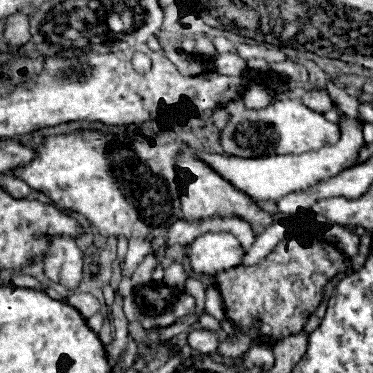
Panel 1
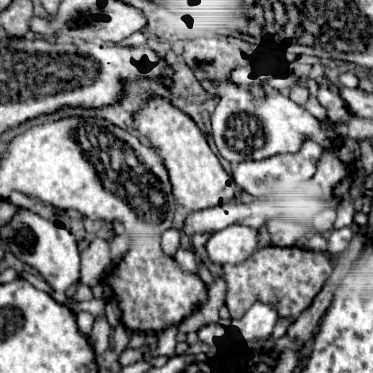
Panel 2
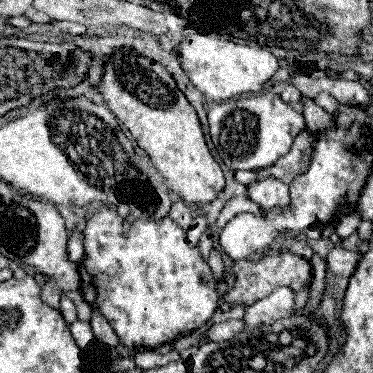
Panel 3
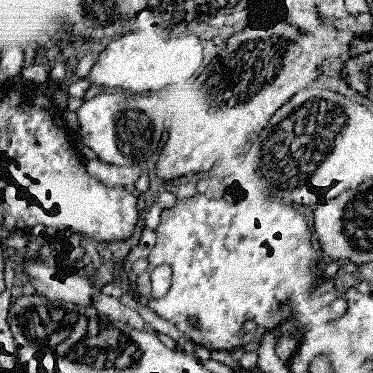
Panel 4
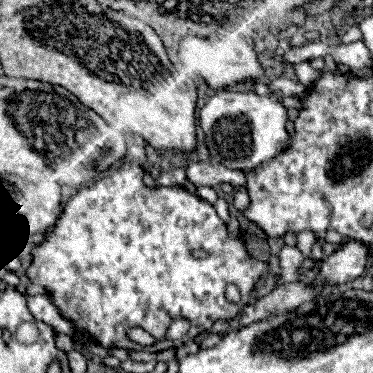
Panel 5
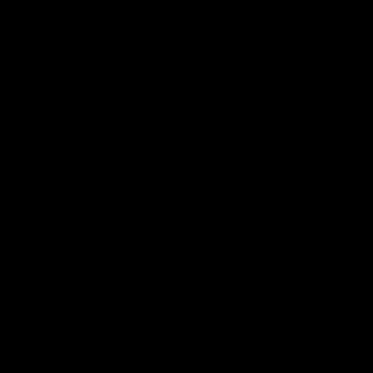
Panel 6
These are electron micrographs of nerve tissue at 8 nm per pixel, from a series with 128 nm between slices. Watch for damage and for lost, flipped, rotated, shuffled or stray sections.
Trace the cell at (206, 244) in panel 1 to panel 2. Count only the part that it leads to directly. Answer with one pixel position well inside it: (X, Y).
(236, 244)

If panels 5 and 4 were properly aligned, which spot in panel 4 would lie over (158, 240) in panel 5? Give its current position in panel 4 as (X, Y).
(214, 238)

